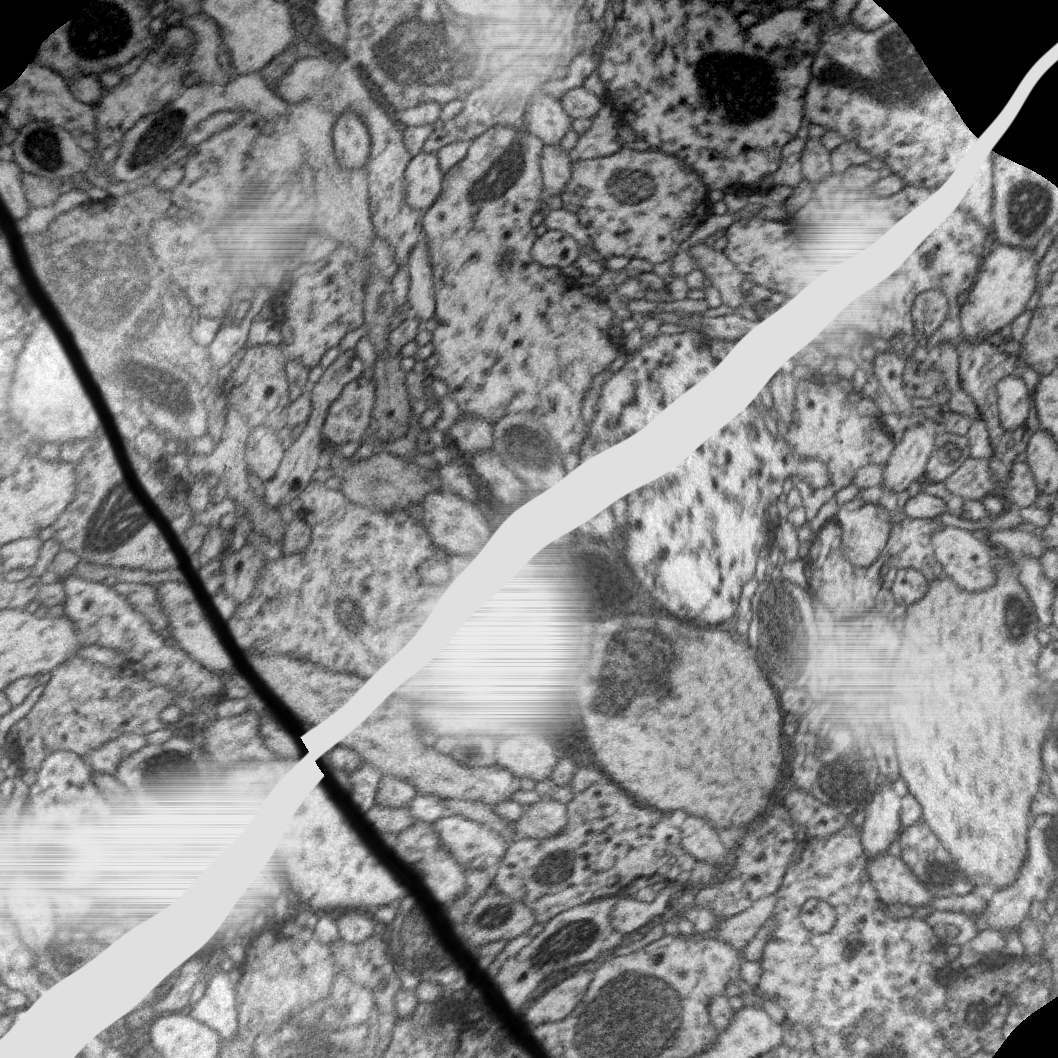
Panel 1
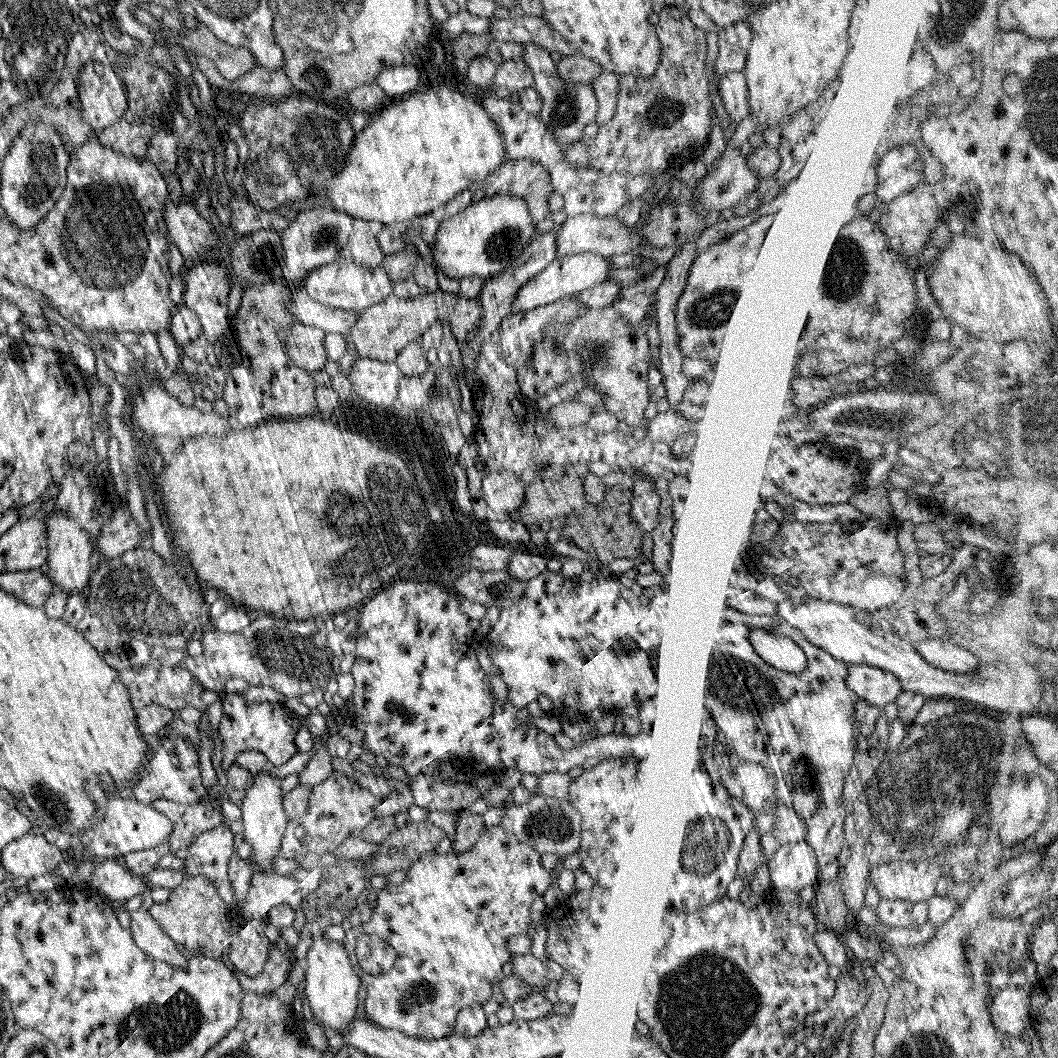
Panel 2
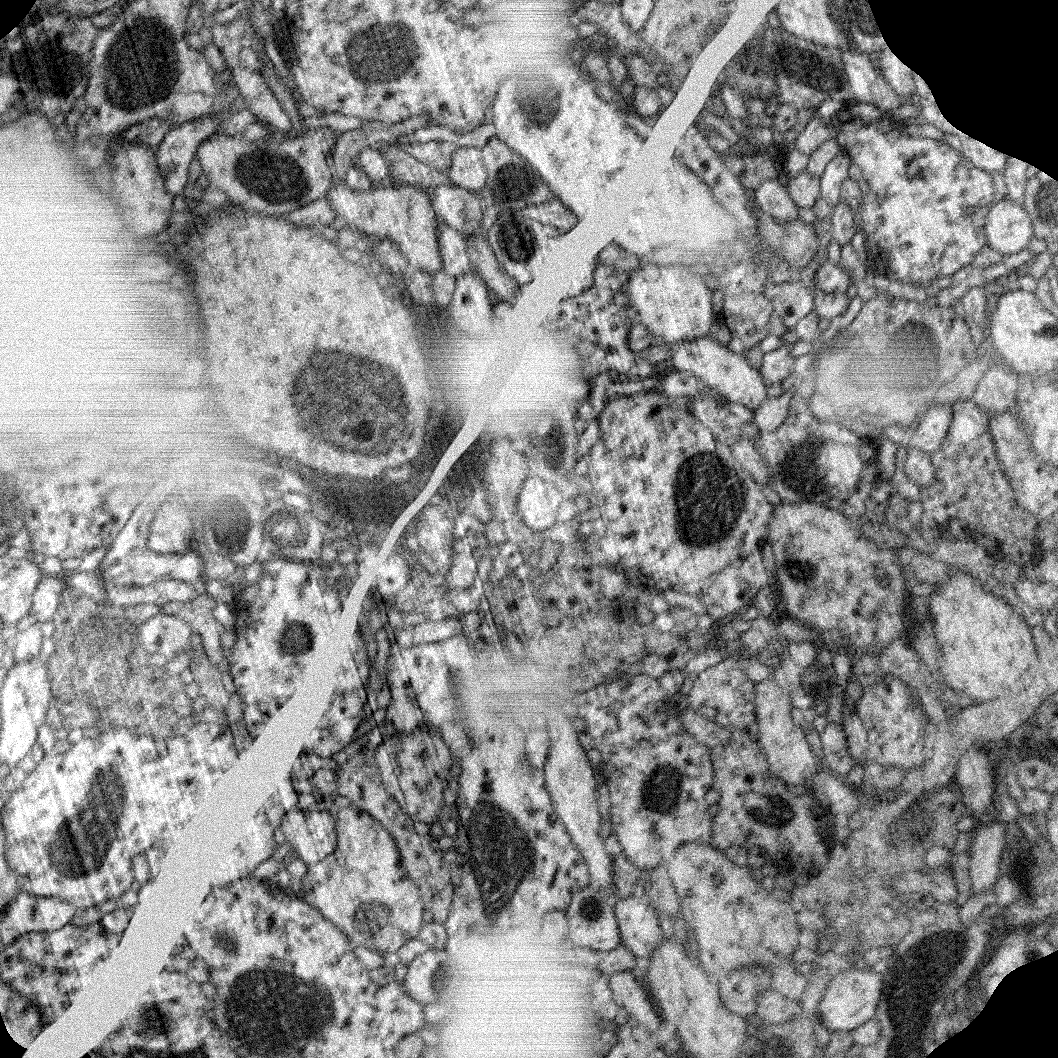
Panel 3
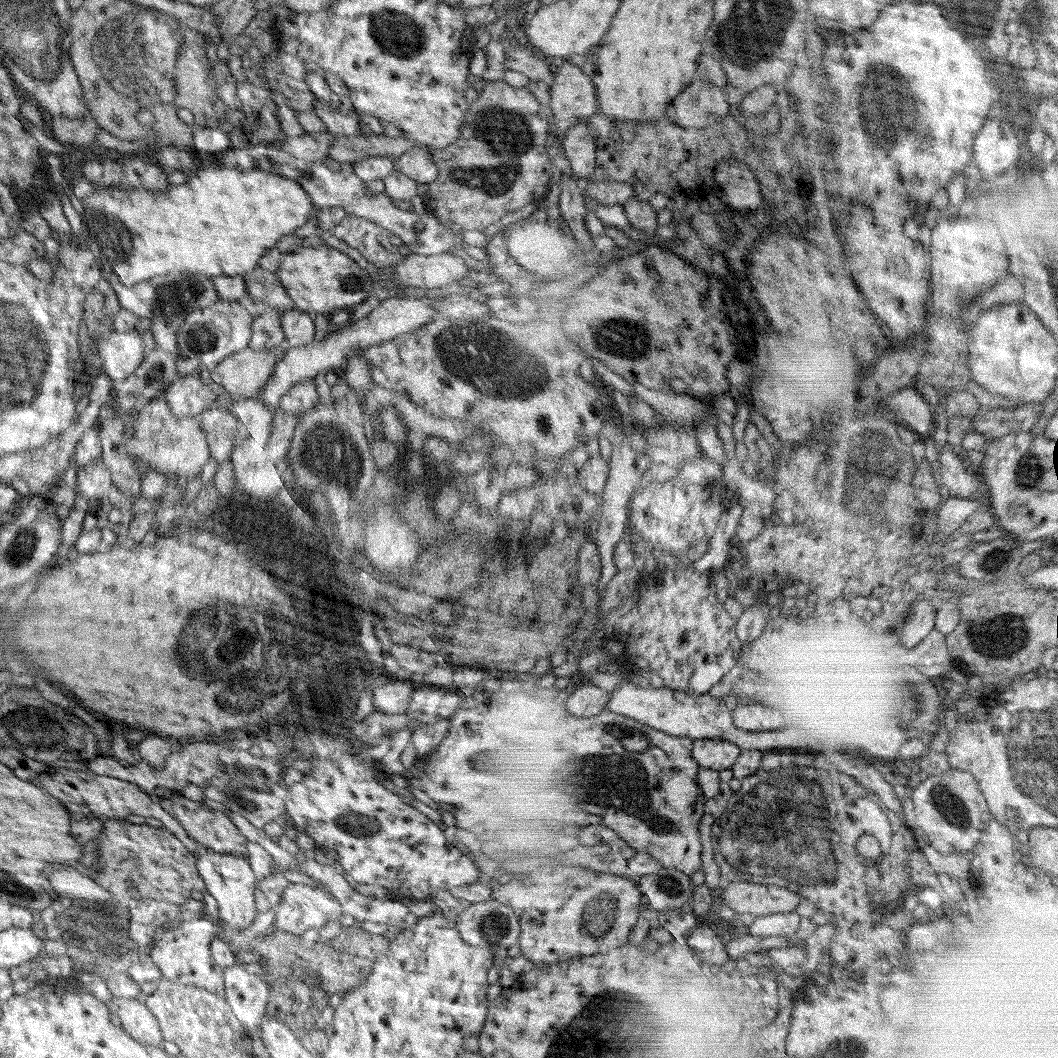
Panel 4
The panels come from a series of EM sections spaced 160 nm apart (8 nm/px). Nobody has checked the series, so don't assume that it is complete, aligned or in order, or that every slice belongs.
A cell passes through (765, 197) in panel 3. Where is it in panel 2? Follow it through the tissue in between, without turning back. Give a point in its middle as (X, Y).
(511, 75)

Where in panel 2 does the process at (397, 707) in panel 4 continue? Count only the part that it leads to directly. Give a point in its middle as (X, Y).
(484, 559)

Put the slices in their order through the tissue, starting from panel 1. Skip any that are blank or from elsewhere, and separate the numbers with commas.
1, 2, 4, 3

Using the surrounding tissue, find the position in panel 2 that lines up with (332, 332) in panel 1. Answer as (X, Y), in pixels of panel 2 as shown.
(790, 553)

